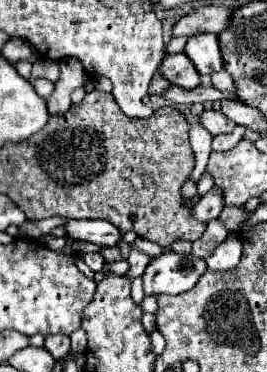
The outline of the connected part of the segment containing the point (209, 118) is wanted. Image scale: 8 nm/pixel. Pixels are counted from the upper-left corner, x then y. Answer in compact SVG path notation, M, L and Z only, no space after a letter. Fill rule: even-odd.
M214 109L204 111L204 113L200 115L200 121L202 121L204 129L208 129L212 135L230 133L230 131L236 127L236 123L232 123L228 117L224 117L220 111L214 111Z

